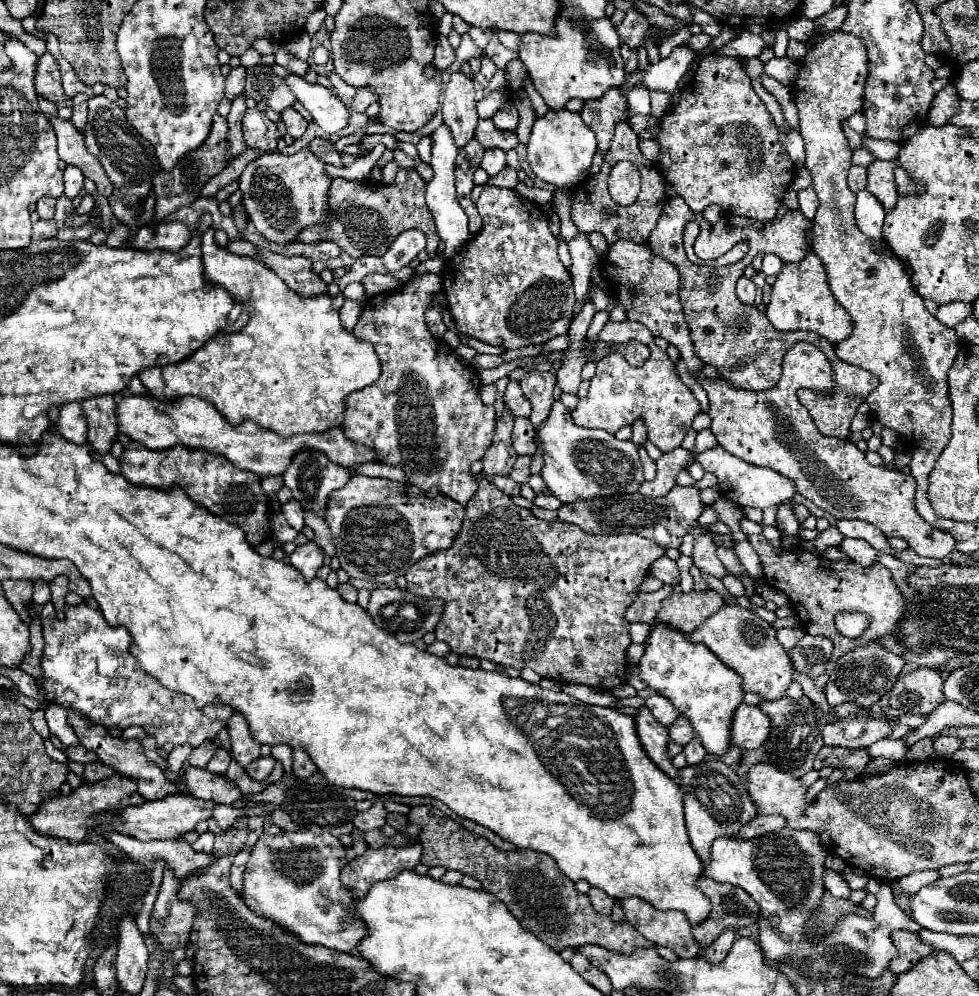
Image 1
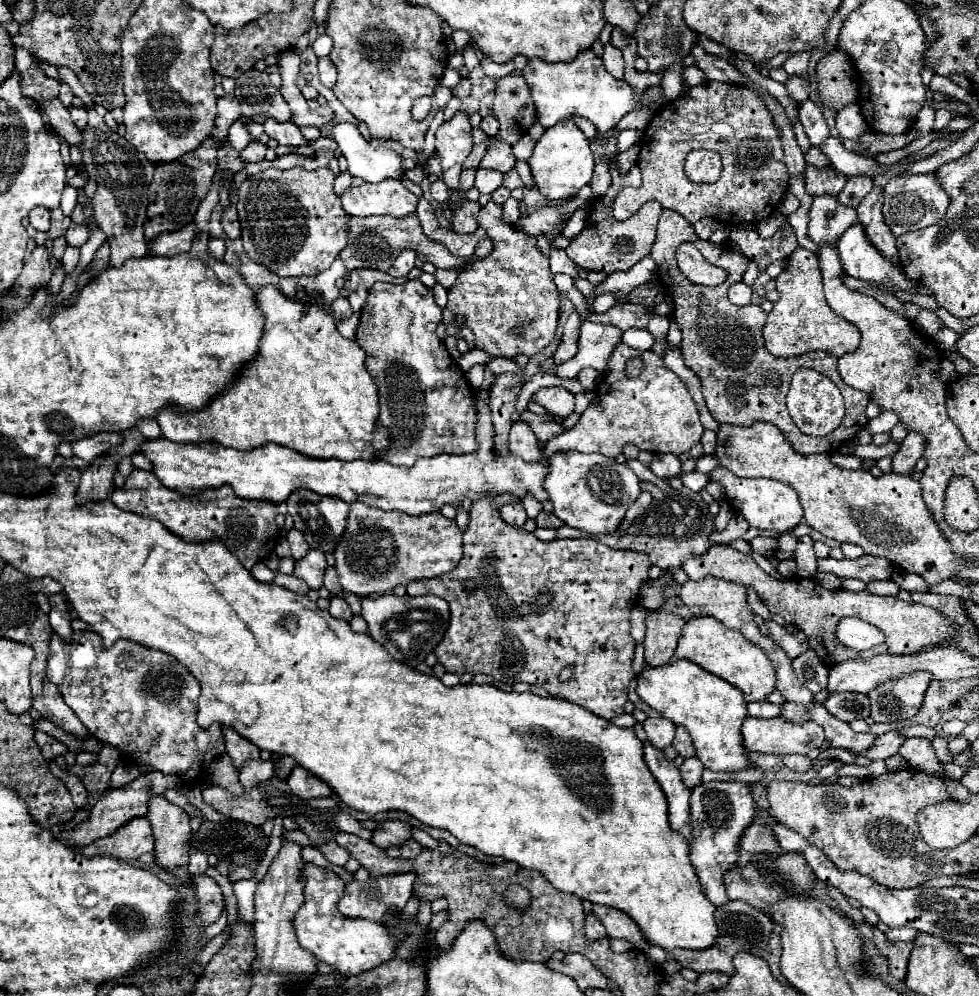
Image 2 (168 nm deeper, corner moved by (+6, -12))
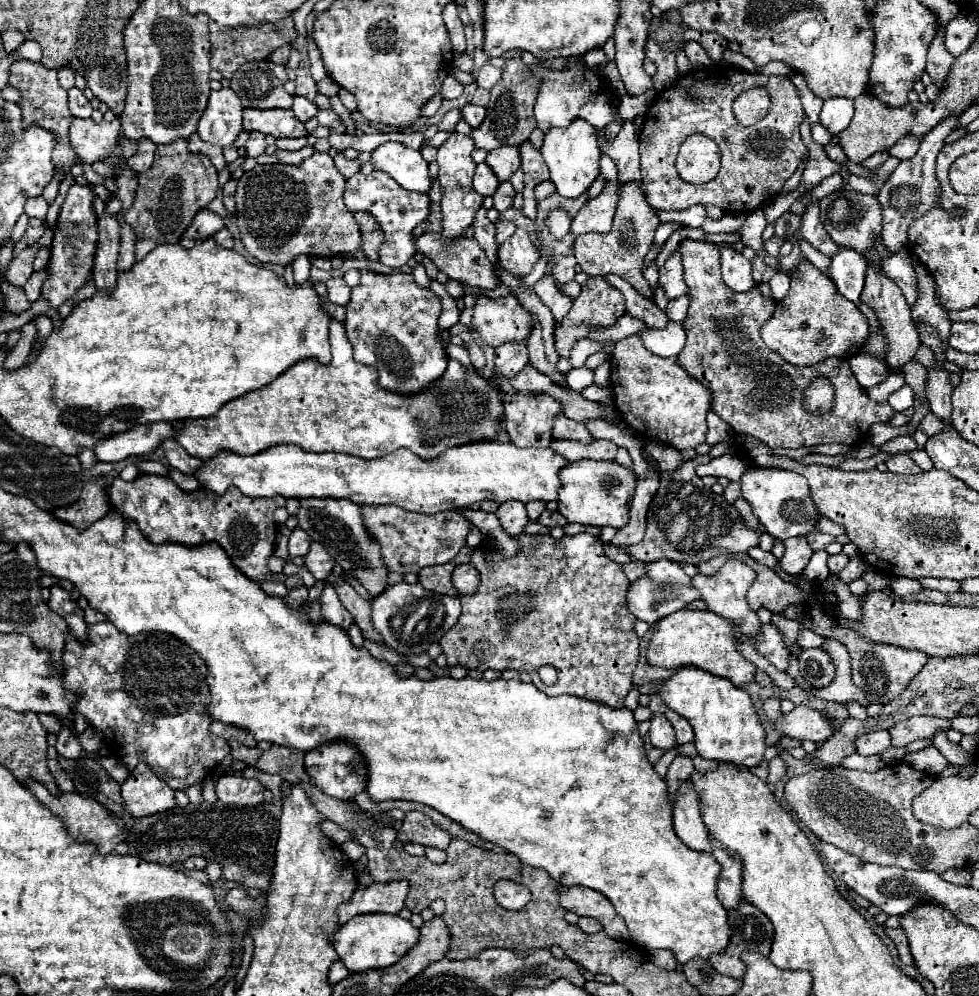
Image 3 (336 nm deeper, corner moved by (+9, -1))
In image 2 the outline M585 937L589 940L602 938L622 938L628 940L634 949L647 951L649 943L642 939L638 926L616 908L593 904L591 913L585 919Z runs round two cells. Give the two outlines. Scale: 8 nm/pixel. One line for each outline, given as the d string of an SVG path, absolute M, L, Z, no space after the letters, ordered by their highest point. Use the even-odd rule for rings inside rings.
M593 904L591 913L603 924L609 939L628 940L635 947L634 949L642 951L647 951L650 948L649 943L642 939L642 933L638 931L637 924L623 912L613 907Z
M592 913L587 915L585 919L585 937L589 938L589 940L608 938L603 924Z

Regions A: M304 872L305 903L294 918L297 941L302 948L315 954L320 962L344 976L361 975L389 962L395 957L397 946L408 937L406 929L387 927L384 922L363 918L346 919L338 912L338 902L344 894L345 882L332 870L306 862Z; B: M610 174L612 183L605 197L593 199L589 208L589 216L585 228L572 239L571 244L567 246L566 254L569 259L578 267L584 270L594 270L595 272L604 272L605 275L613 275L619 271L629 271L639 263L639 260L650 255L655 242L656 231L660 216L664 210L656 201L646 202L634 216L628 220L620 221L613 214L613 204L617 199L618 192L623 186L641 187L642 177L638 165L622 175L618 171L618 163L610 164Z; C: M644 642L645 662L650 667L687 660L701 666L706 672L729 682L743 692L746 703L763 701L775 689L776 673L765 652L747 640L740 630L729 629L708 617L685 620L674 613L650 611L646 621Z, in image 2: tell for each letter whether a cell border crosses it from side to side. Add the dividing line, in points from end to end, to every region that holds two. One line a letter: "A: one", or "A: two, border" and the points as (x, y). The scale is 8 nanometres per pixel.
A: one
B: one
C: two, border (686, 620), (677, 636), (675, 649), (668, 659), (669, 662)

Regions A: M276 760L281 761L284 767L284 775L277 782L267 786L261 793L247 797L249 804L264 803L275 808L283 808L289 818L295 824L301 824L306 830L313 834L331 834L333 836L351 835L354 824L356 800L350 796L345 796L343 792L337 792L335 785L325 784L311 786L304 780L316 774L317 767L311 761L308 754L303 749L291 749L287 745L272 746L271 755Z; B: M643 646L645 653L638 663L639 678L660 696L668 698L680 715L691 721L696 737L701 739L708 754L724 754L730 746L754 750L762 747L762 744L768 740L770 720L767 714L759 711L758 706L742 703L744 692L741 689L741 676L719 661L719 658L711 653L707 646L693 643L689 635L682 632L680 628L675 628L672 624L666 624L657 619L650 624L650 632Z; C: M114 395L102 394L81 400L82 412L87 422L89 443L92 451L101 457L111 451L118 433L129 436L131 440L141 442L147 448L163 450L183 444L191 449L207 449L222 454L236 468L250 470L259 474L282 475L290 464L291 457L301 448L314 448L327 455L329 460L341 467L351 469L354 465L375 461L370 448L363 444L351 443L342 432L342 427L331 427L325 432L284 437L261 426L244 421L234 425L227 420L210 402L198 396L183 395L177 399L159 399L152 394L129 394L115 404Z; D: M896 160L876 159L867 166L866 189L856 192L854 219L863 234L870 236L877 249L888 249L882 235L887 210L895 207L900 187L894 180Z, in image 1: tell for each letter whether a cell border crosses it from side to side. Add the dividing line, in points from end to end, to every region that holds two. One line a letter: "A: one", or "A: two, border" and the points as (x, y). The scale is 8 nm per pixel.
A: two, border (292, 749), (292, 773), (303, 780)
B: two, border (742, 703), (732, 713), (729, 727), (730, 745)
C: two, border (116, 405), (115, 427), (118, 432)
D: two, border (865, 189), (878, 200), (885, 211)

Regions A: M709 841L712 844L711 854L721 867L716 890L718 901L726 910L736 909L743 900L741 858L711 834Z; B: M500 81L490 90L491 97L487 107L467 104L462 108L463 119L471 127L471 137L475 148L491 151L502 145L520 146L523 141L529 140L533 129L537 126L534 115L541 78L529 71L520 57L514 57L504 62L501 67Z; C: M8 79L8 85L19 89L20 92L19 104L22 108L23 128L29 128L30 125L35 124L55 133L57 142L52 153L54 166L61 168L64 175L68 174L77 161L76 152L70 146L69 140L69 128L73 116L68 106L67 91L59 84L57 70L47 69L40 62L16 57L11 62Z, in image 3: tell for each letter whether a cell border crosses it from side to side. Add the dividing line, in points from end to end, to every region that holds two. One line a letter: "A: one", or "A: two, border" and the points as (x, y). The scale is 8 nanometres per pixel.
A: one
B: two, border (487, 107), (483, 120), (471, 130)
C: one

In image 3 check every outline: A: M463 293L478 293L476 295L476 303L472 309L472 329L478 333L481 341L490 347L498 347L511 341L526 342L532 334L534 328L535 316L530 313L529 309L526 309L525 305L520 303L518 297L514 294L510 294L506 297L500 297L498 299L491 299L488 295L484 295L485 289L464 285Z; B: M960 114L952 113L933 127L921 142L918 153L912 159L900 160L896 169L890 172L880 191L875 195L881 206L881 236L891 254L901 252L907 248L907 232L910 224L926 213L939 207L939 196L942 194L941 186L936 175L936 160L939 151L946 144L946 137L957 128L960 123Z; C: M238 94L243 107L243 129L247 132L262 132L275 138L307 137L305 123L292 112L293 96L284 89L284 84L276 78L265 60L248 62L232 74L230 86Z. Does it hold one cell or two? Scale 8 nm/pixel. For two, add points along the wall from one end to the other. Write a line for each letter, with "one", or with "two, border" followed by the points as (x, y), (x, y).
A: one
B: one
C: two, border (243, 108), (276, 107), (290, 109)

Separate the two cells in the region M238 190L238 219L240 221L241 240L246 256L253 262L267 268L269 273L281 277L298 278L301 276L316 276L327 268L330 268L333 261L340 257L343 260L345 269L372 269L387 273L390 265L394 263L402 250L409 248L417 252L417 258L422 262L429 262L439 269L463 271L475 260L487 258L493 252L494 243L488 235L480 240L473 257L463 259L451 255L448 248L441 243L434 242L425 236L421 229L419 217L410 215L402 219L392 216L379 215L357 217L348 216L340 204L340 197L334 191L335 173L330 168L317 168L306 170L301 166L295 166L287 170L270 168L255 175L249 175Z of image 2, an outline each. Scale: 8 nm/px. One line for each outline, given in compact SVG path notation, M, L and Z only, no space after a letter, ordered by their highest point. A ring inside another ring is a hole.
M295 166L287 170L270 168L248 177L239 186L239 202L236 205L246 256L267 268L269 273L281 277L316 276L330 268L346 248L349 232L348 214L334 191L335 173L328 167L309 171Z
M379 215L379 216L367 216L357 217L348 216L348 244L346 248L340 253L340 258L343 260L345 269L348 271L355 269L372 269L379 270L387 273L390 265L394 263L398 254L402 250L409 248L417 252L417 258L422 262L429 262L439 269L447 270L459 270L463 271L469 267L469 264L475 260L482 260L487 258L491 252L493 252L494 243L488 235L480 240L473 257L463 259L455 255L451 255L448 248L441 243L434 242L430 238L425 236L421 229L419 217L410 215L402 219L396 219L392 216Z

